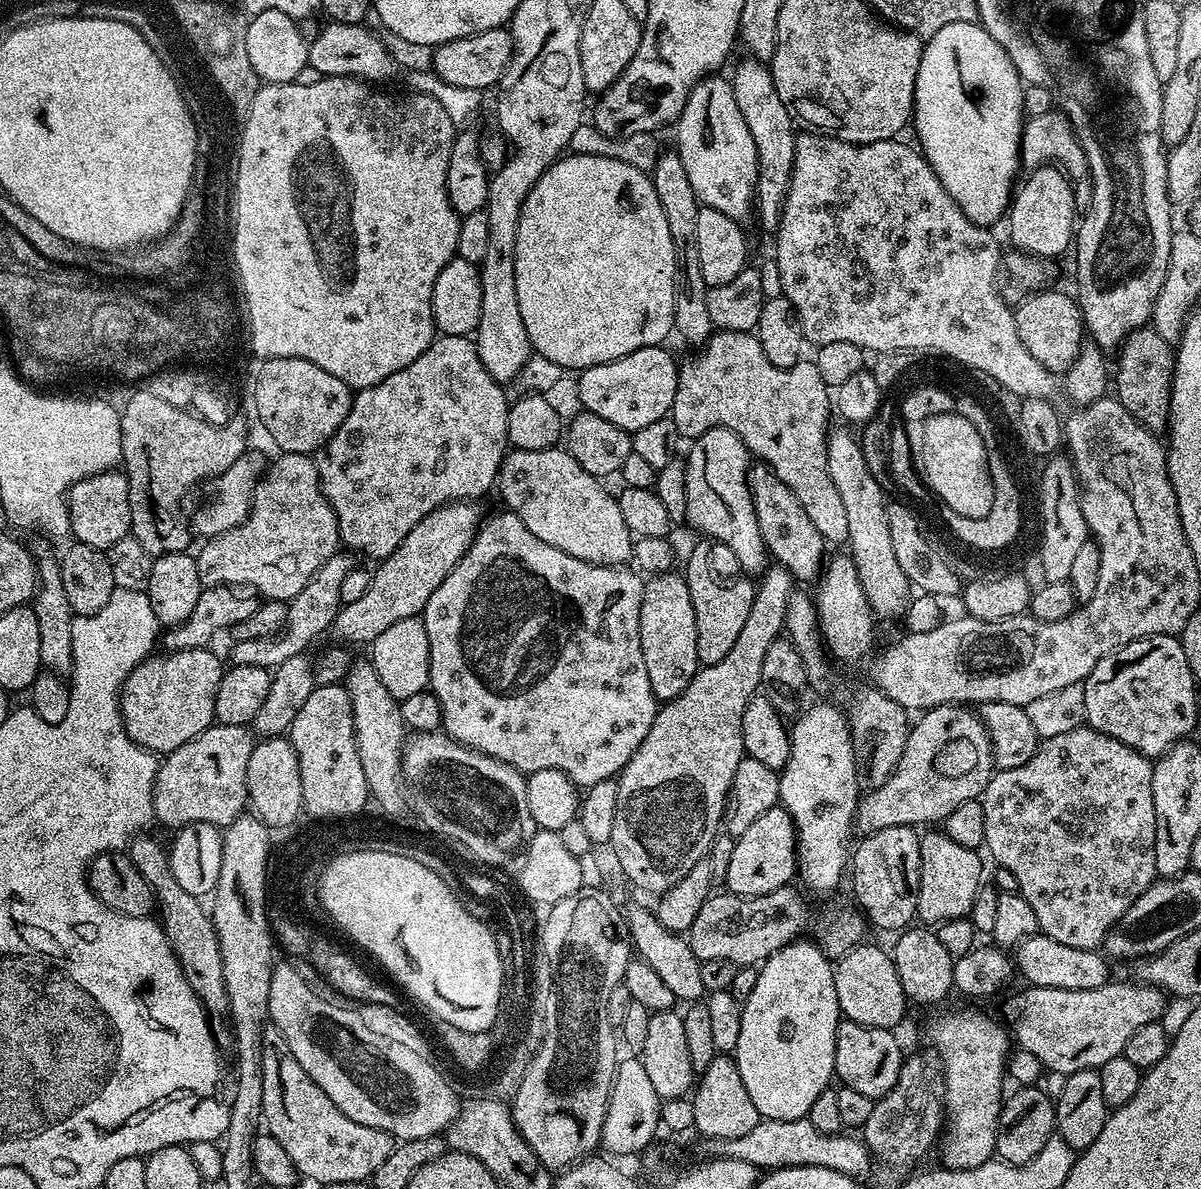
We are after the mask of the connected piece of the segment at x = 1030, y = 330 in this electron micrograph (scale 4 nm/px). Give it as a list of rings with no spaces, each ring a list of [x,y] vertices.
[[[1041,290],[1033,292],[1020,305],[1015,305],[1016,329],[1018,338],[1022,338],[1022,346],[1046,366],[1053,374],[1063,374],[1076,361],[1080,349],[1086,343],[1084,318],[1080,315],[1080,305],[1064,292],[1048,292]]]

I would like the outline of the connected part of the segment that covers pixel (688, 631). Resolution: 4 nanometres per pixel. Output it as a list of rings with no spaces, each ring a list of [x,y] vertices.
[[[671,570],[653,575],[645,583],[640,607],[640,641],[642,662],[646,662],[646,674],[650,677],[652,693],[657,701],[667,702],[678,698],[686,686],[690,686],[698,671],[694,602],[690,602],[690,590],[683,575]]]

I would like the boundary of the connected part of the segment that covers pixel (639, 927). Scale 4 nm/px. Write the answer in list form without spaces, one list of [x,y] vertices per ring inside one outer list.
[[[632,908],[626,912],[626,932],[630,937],[631,947],[639,959],[648,963],[658,977],[666,982],[666,987],[674,994],[677,1001],[700,1002],[706,993],[702,986],[702,970],[700,961],[690,950],[687,939],[683,935],[673,934],[656,917],[655,911],[644,908]]]

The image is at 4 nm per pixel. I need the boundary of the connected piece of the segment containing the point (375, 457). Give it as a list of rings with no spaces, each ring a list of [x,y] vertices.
[[[437,335],[428,349],[422,354],[418,354],[418,358],[414,358],[414,362],[410,362],[410,366],[402,366],[402,370],[394,370],[394,374],[390,374],[390,378],[382,378],[382,382],[378,382],[374,386],[359,389],[353,395],[352,405],[342,426],[338,426],[335,434],[314,456],[320,479],[320,489],[334,510],[336,521],[340,523],[341,545],[353,553],[361,552],[362,555],[369,556],[373,562],[382,561],[390,554],[394,554],[394,550],[403,542],[410,530],[435,508],[452,501],[471,501],[473,498],[478,498],[476,496],[482,495],[483,492],[490,491],[491,488],[493,491],[500,475],[500,466],[510,448],[508,442],[509,407],[510,401],[506,398],[501,381],[495,380],[486,370],[486,366],[482,366],[482,358],[478,358],[475,339],[467,336]]]

